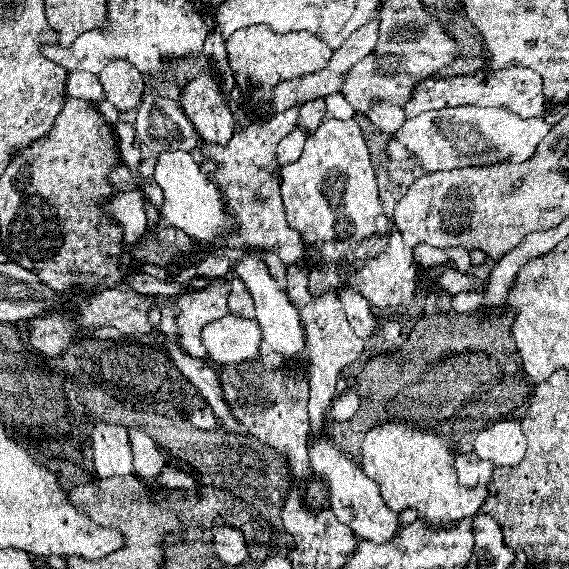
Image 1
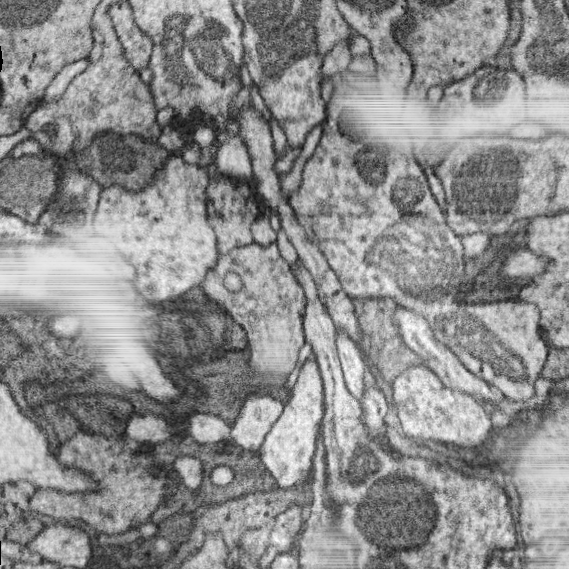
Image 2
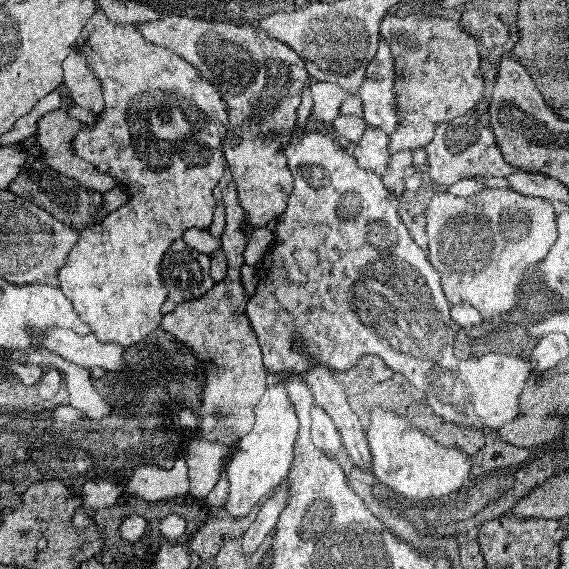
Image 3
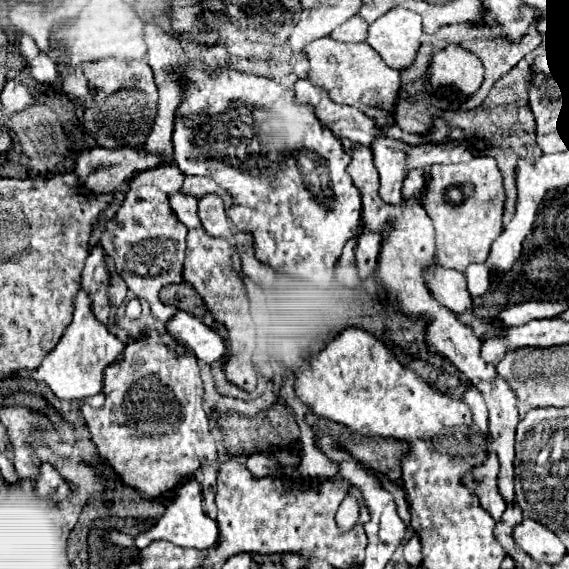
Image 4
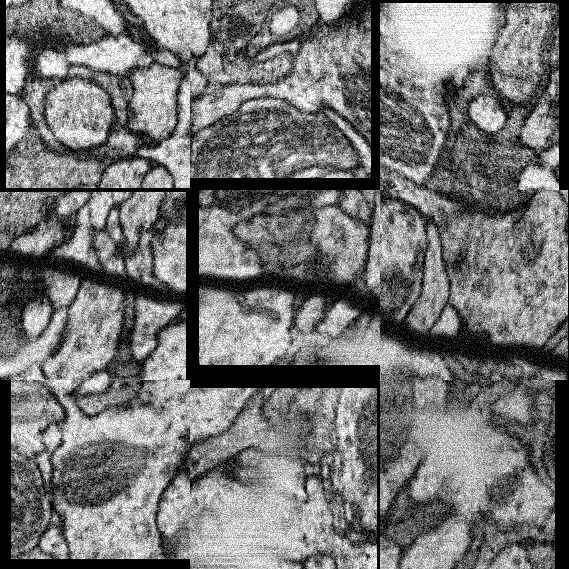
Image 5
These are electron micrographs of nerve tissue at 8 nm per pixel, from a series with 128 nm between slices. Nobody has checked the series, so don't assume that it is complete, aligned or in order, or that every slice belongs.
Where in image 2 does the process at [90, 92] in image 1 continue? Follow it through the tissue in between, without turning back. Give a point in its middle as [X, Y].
[55, 89]

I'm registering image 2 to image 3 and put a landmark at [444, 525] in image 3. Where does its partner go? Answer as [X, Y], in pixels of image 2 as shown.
[483, 465]

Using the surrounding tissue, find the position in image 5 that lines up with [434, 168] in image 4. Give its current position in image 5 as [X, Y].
[77, 225]

